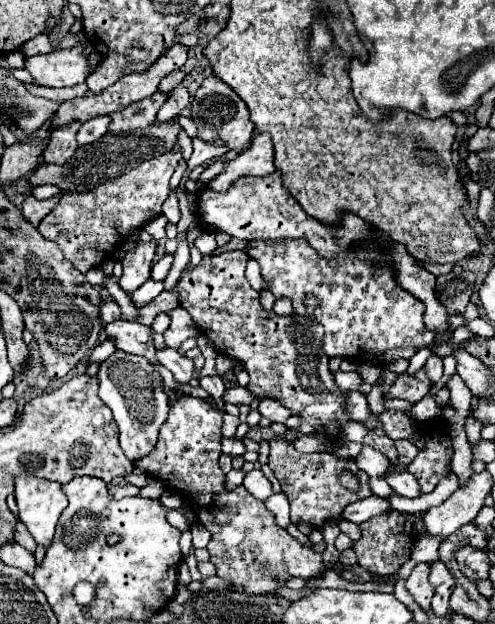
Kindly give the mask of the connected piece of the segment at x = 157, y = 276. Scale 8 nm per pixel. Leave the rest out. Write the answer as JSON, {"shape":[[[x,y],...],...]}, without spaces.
{"shape":[[[163,255],[153,267],[151,267],[151,279],[153,281],[163,281],[169,273],[169,265],[173,263],[173,255]]]}

